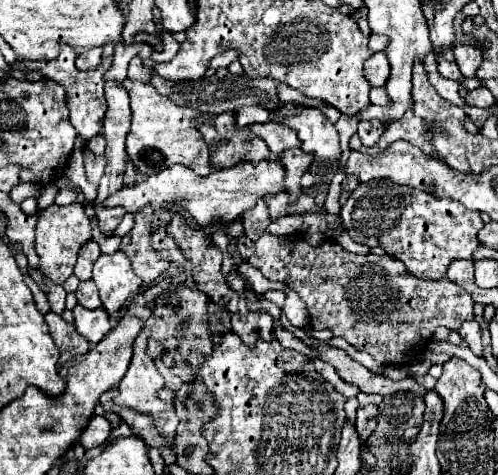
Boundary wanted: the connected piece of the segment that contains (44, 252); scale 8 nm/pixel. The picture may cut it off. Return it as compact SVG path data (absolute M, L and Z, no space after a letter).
M70 203L66 207L50 205L46 211L42 211L36 227L36 253L40 257L42 273L54 283L64 283L64 279L72 275L80 245L84 245L88 239L92 239L90 221L82 203Z

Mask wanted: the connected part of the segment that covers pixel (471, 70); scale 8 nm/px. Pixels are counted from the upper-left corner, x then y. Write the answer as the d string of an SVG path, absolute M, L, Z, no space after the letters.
M456 45L454 47L456 63L464 77L476 77L476 69L482 63L482 51L476 45Z

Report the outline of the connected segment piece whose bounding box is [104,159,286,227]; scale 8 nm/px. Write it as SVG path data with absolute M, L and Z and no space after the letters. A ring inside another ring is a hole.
M280 159L260 161L258 165L246 163L244 167L220 169L206 177L194 175L192 169L184 165L172 165L172 169L164 169L162 173L150 175L148 179L140 179L132 187L122 187L118 193L108 197L104 205L110 205L110 207L122 205L128 213L134 213L146 203L150 203L154 209L166 207L170 203L180 203L200 227L206 227L208 223L214 223L214 221L234 221L244 211L252 209L260 197L286 191L284 177L286 177L286 169L280 163Z

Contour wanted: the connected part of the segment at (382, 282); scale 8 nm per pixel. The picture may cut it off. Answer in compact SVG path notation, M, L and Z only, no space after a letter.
M262 233L256 241L256 251L248 259L248 263L262 271L262 275L270 281L284 281L290 285L292 291L300 295L306 303L310 313L310 327L312 329L330 329L334 337L346 339L360 351L370 353L378 365L402 365L410 359L414 347L426 347L428 339L432 337L434 329L444 325L448 329L458 331L460 323L472 319L472 299L464 289L448 281L448 277L440 281L426 281L418 279L408 273L406 265L390 255L356 255L342 249L332 239L322 239L318 245L310 245L302 233L288 237L288 243L280 243L282 237L272 233Z

